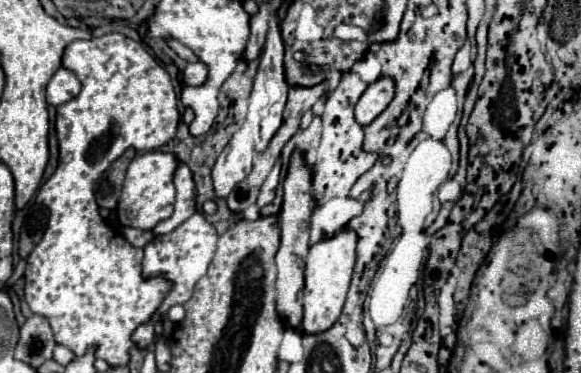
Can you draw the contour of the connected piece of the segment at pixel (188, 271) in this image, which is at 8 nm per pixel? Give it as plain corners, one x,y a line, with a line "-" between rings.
194,213
192,217
188,217
182,225
178,225
172,233
168,235
160,235
160,237
154,237
146,247
144,247
144,261
142,261
142,275
146,279
150,277
164,277
172,283
170,287
170,293
166,295
166,299
160,303
158,311
150,317
150,321
142,323
140,327
136,327
136,331
132,333
132,343
138,347
138,349
146,349
152,345
154,341
154,325
158,323
158,319
162,319
168,309
172,305
182,305
190,299
192,291
194,291
194,285
196,281
206,273
212,257
214,257
214,251
216,251
216,241
218,241
218,233
216,229
206,221
206,217
202,213

